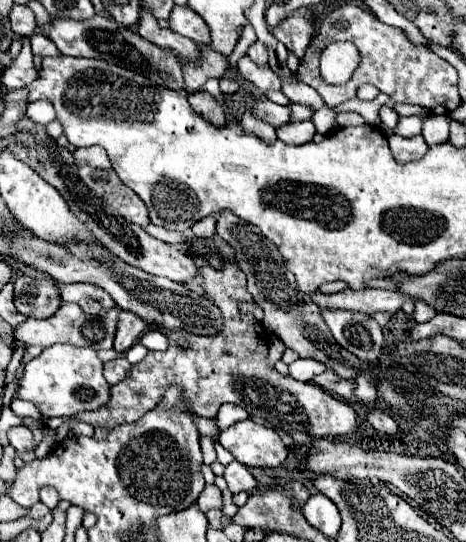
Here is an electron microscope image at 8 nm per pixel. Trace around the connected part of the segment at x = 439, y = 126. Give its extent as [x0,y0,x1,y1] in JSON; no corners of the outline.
[422,115,450,145]

